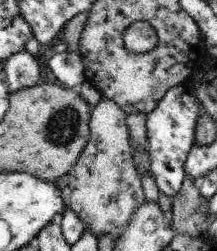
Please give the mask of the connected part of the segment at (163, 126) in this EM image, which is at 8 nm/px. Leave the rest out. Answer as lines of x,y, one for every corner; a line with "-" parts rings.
183,85
171,89
158,103
157,109
146,115
149,169
158,190
167,197
174,198
185,179
184,163
191,147
196,143
195,129
198,119
199,107
193,90

